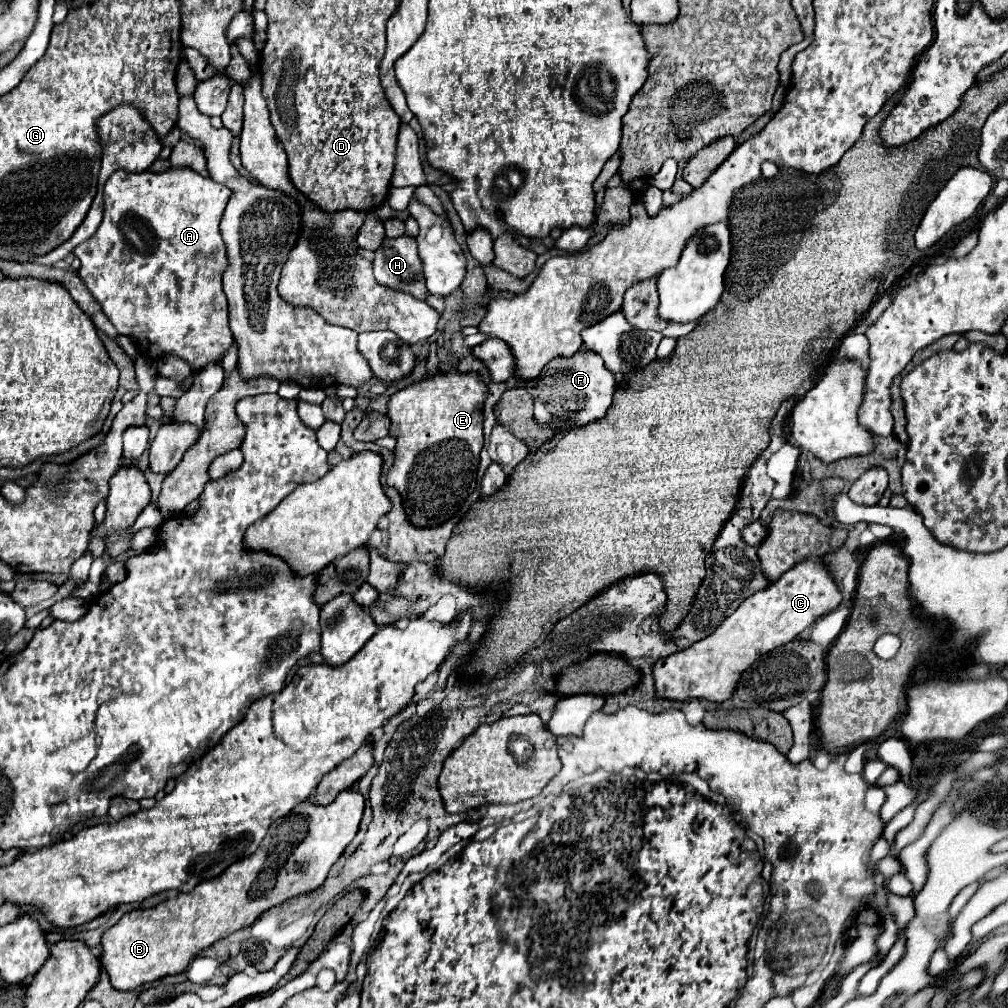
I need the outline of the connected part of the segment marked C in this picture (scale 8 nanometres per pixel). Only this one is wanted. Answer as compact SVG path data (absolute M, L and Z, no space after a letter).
M803 560L789 568L765 590L755 592L707 638L693 646L661 658L653 666L655 696L663 700L709 700L725 702L733 696L741 674L765 652L791 642L817 618L841 604L841 592L825 564Z

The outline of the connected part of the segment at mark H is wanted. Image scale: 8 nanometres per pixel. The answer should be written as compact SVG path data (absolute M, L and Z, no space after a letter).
M409 236L385 238L375 250L373 274L381 286L407 292L419 300L427 300L425 278L421 274L421 258L417 244Z

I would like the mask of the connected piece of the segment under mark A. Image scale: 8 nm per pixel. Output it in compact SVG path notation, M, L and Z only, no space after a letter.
M169 168L161 174L155 172L127 172L127 170L117 170L105 184L105 216L103 222L99 226L99 230L85 240L83 244L79 244L75 248L75 256L81 260L81 268L79 268L79 276L83 278L85 286L89 288L89 292L93 294L93 298L99 302L99 306L103 308L103 312L107 314L107 318L113 322L113 326L117 328L119 334L129 334L135 338L135 342L139 344L141 352L149 358L159 358L161 354L175 354L179 358L183 358L193 370L201 370L205 368L209 362L219 362L223 358L223 354L227 352L227 348L233 344L233 334L229 330L229 318L227 318L227 298L223 294L223 284L221 284L221 274L227 266L227 258L225 258L225 244L219 232L219 222L221 216L225 212L227 200L229 200L229 190L217 182L213 182L211 178L205 178L189 168Z

